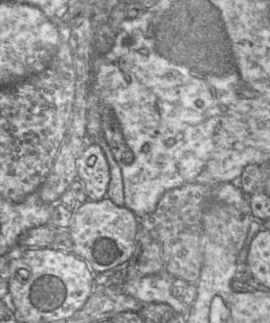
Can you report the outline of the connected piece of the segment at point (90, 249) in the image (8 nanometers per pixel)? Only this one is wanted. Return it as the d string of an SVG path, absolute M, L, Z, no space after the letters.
M107 196L99 201L89 199L73 211L68 227L73 241L73 253L84 258L95 273L101 273L126 263L136 248L139 218L127 207L117 206Z

